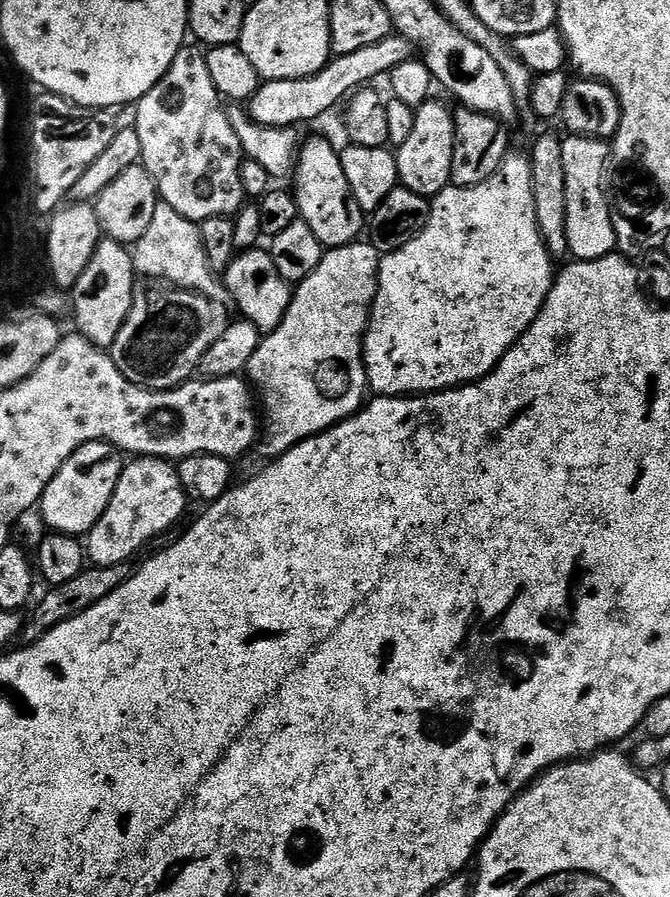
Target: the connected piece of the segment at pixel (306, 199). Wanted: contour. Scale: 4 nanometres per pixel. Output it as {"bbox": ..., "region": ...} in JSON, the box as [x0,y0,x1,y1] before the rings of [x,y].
{"bbox":[291,136,366,249],"region":[[[320,136],[314,137],[313,140],[305,139],[296,157],[291,180],[299,219],[303,220],[306,226],[310,226],[314,238],[318,238],[324,249],[341,248],[351,244],[359,237],[356,236],[359,232],[361,235],[365,231],[366,224],[363,219],[352,220],[354,201],[350,186],[346,182],[346,174],[342,174],[337,145],[332,145]]]}

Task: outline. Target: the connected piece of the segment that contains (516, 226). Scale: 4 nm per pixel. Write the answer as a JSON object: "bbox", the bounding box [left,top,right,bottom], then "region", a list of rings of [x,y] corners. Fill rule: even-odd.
{"bbox":[364,154,554,396],"region":[[[509,154],[504,157],[498,170],[490,178],[465,188],[449,186],[431,197],[428,221],[424,229],[410,242],[406,242],[406,246],[380,257],[380,269],[376,275],[376,297],[372,299],[368,322],[364,329],[364,369],[368,375],[368,388],[374,390],[376,396],[410,396],[426,392],[445,392],[447,388],[459,388],[461,384],[474,384],[482,379],[512,349],[512,345],[540,313],[554,279],[554,267],[552,268],[550,259],[552,258],[544,246],[544,241],[540,239],[540,231],[534,218],[534,196],[530,190],[530,166],[527,155]]]}

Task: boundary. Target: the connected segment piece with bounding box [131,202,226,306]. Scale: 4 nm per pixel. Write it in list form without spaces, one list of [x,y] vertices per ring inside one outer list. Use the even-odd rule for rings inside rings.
[[[161,202],[154,210],[154,218],[146,234],[131,249],[132,265],[141,277],[149,280],[163,280],[165,284],[175,284],[177,288],[186,288],[211,300],[213,305],[225,303],[224,285],[207,264],[206,252],[200,237],[200,225],[174,210],[174,206]]]

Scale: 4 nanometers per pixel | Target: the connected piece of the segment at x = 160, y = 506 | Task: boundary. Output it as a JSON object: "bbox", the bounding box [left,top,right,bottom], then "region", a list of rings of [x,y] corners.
{"bbox":[86,456,184,566],"region":[[[145,456],[125,463],[114,498],[110,498],[110,506],[106,506],[102,518],[98,518],[96,525],[86,534],[87,559],[96,566],[114,566],[131,561],[131,556],[143,544],[170,531],[183,518],[184,504],[184,487],[180,485],[176,468],[169,461]]]}

